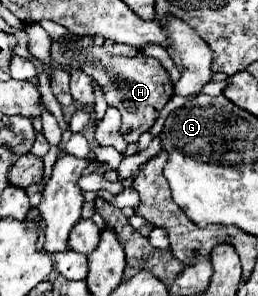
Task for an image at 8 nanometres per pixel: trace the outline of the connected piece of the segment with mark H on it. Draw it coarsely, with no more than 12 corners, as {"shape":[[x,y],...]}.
{"shape":[[88,35],[52,41],[54,67],[82,69],[136,143],[174,93],[158,59],[110,55]]}

